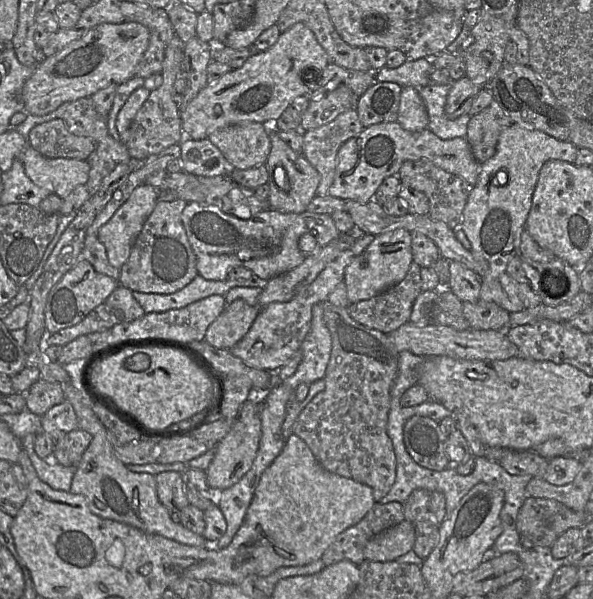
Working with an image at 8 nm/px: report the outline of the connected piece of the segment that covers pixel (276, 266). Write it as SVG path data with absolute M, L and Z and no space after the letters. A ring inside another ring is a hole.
M188 202L182 212L182 223L196 256L198 274L207 280L223 281L233 267L246 267L268 281L299 266L306 255L299 247L304 234L312 234L317 244L325 246L341 234L327 214L282 213L269 208L249 219L223 213L217 206Z

